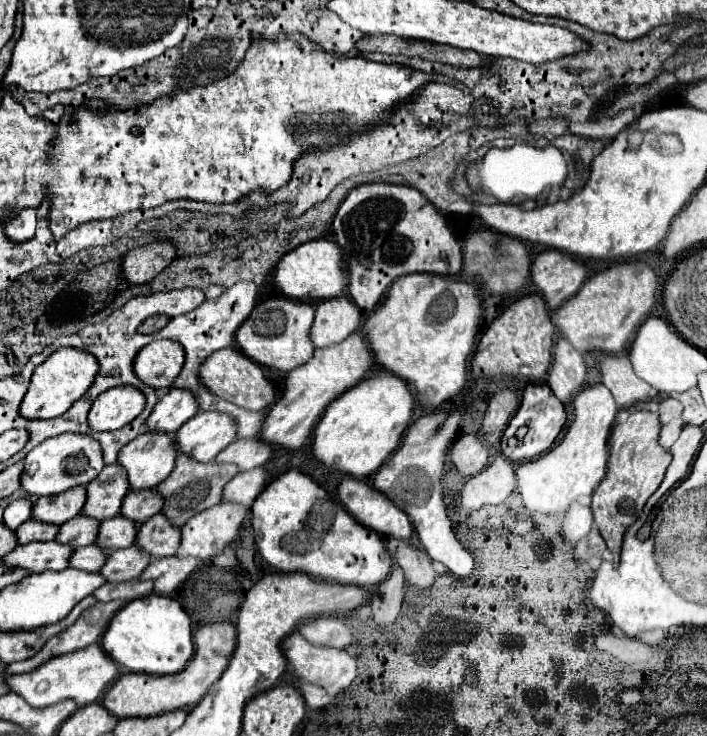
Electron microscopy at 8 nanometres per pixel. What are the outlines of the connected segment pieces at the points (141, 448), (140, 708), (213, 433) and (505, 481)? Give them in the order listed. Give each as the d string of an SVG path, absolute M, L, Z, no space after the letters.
M144 432L118 454L118 462L126 468L132 490L156 488L172 472L176 458L174 436L166 432Z
M212 622L204 624L194 634L196 650L192 660L182 672L168 674L168 676L146 676L146 674L124 674L114 682L114 686L104 696L104 706L116 714L118 718L130 718L130 716L158 716L164 712L180 710L194 706L202 700L202 696L208 692L208 688L222 676L226 670L230 656L236 648L236 628L230 622Z
M200 412L192 416L176 436L180 452L198 462L212 462L220 450L236 440L234 418L218 412Z
M502 454L486 466L480 474L472 476L460 496L462 496L462 506L468 510L478 510L486 504L500 504L504 502L510 492L516 488L516 474L514 466L508 458Z

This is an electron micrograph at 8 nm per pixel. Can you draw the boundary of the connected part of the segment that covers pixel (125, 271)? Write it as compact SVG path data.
M152 242L130 250L122 260L122 280L128 284L146 284L176 258L172 242Z

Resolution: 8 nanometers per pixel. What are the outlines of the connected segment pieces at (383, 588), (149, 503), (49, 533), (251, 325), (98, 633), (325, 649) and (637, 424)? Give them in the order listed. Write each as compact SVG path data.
M398 566L392 570L392 574L378 586L376 596L380 598L380 602L370 602L370 606L374 608L374 622L380 626L392 624L402 608L404 602L404 592L406 592L406 578L402 574L402 570L398 570Z
M138 490L138 494L128 492L122 504L122 514L134 522L144 524L148 518L152 518L156 512L160 512L164 506L162 494L158 490Z
M34 518L26 520L22 526L16 528L16 534L18 534L18 544L28 544L28 542L48 542L48 540L54 540L56 534L58 534L60 526L54 526L54 524L44 524L44 522L38 522Z
M272 296L260 302L246 322L236 332L236 342L242 352L262 366L270 366L282 372L290 372L302 362L308 362L314 352L314 344L310 342L310 326L314 322L314 304L294 302L292 298Z
M96 602L90 610L84 610L80 614L80 618L70 628L66 628L62 634L50 638L50 642L46 646L42 646L42 650L34 658L8 664L6 672L8 674L24 674L24 672L38 668L40 664L48 662L54 656L68 654L68 652L74 652L74 650L86 648L88 644L98 642L104 636L112 616L122 606L124 606L124 602L106 602L106 604Z
M292 632L284 640L282 652L284 652L286 660L292 664L298 678L326 688L328 694L336 696L340 690L346 690L356 678L356 658L354 656L350 656L346 650L338 650L338 648L330 648L330 646L316 646L316 644L308 642L300 632Z
M634 410L626 422L616 424L612 428L608 472L606 478L600 482L600 486L594 490L592 512L594 524L614 556L614 564L618 564L620 560L624 532L630 528L630 524L638 520L638 516L644 510L644 504L654 494L654 490L658 490L672 460L672 454L658 444L658 434L660 434L660 418L656 412L648 410Z

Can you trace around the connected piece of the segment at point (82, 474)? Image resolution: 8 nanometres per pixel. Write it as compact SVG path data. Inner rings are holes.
M60 434L44 440L26 456L26 470L22 474L22 488L30 496L54 496L74 486L86 486L104 468L102 448L98 440L86 434Z

